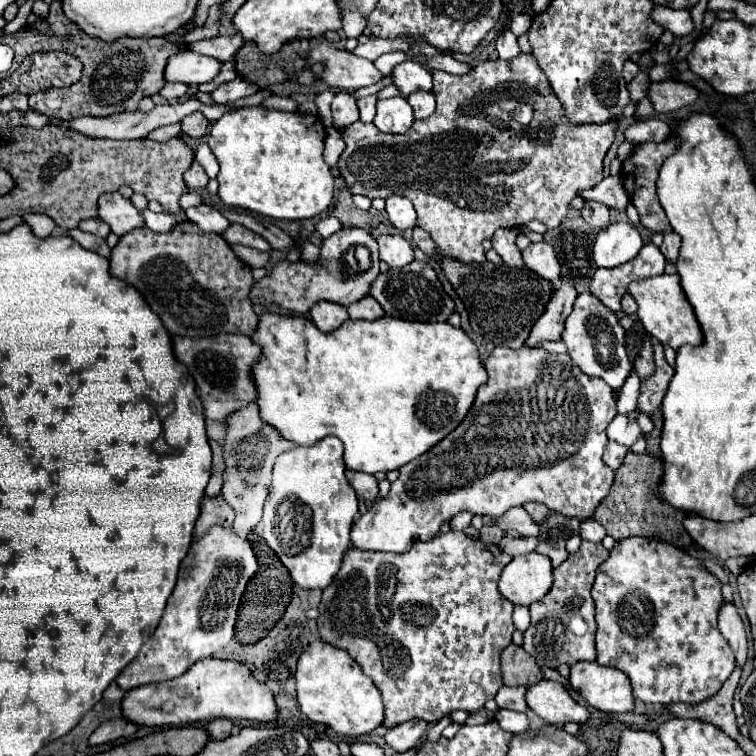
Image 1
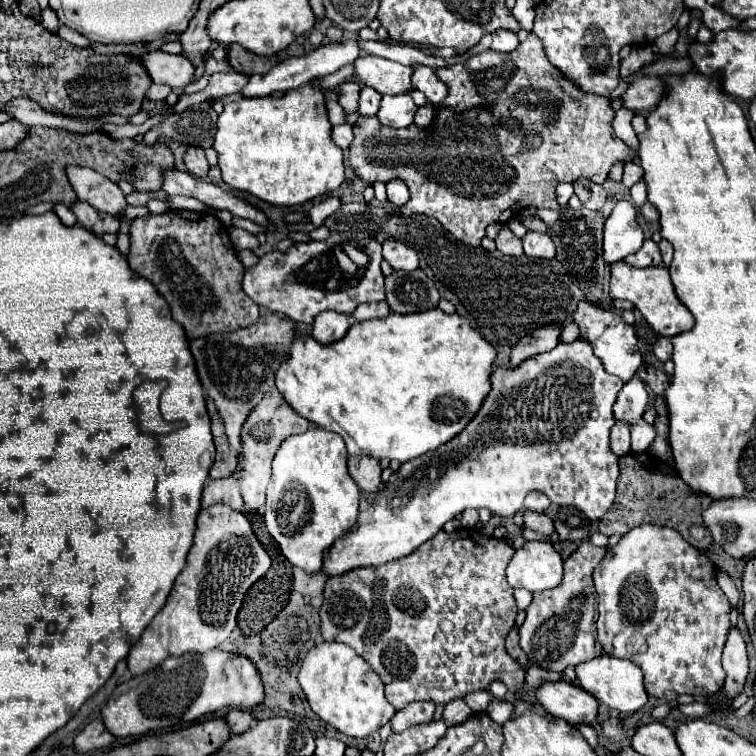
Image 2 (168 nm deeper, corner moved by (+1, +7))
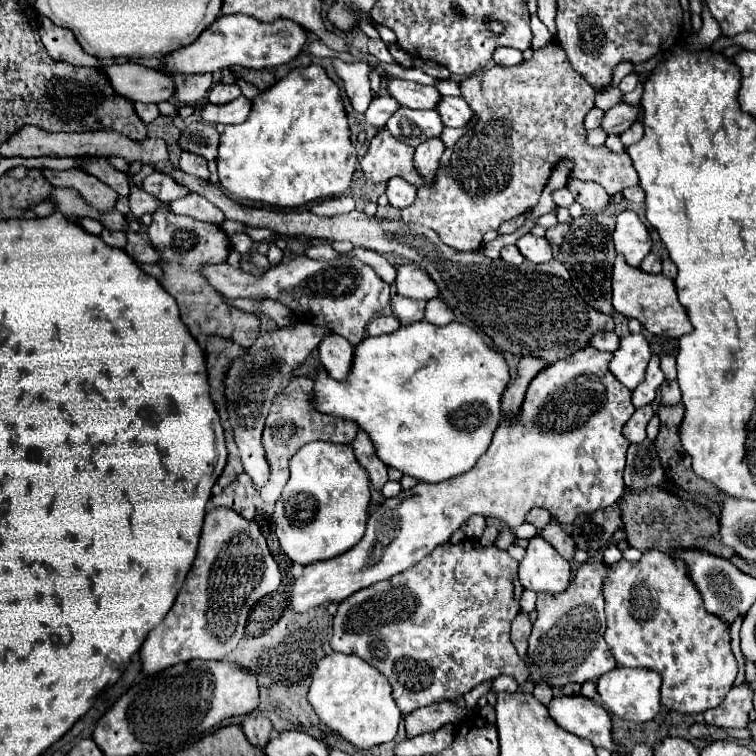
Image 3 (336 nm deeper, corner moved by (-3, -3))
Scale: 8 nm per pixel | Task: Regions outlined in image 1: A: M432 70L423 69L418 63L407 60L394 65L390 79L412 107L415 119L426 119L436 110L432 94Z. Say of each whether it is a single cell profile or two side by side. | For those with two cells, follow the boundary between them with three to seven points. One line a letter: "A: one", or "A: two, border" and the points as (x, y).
A: two, border (431, 91), (419, 89), (404, 97)

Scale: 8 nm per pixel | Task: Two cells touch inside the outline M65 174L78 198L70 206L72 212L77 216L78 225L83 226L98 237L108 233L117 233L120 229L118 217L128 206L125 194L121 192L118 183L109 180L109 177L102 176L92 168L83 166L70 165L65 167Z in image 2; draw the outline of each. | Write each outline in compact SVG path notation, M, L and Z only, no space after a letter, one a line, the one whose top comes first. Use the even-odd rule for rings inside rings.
M76 165L65 167L65 174L77 198L92 208L116 217L127 208L125 194L118 183L109 180L109 177L102 176L92 168Z
M77 199L70 207L77 216L78 225L83 226L98 237L108 233L117 233L120 229L120 219L118 217L110 216L108 212L100 212L86 202Z

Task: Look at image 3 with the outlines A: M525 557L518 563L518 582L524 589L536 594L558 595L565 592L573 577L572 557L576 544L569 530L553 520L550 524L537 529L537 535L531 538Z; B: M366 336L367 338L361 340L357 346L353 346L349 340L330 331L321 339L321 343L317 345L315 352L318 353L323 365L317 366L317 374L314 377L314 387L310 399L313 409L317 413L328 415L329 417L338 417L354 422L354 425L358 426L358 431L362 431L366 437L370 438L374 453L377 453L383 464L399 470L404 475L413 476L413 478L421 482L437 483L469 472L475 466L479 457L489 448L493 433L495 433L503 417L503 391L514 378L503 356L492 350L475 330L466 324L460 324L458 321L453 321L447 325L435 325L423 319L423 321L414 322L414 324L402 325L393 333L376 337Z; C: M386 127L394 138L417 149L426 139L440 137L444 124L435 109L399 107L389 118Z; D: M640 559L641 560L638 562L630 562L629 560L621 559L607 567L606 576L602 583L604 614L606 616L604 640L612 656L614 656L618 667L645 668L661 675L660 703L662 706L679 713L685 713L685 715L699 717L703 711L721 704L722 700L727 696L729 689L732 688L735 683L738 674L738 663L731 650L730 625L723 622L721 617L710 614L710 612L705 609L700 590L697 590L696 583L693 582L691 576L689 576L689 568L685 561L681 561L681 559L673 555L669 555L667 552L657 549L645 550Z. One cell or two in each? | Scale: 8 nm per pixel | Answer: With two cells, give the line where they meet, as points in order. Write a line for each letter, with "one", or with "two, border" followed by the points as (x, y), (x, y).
A: two, border (536, 536), (542, 537), (571, 562)
B: two, border (354, 346), (351, 363), (343, 380), (333, 377), (322, 366)
C: one
D: one

